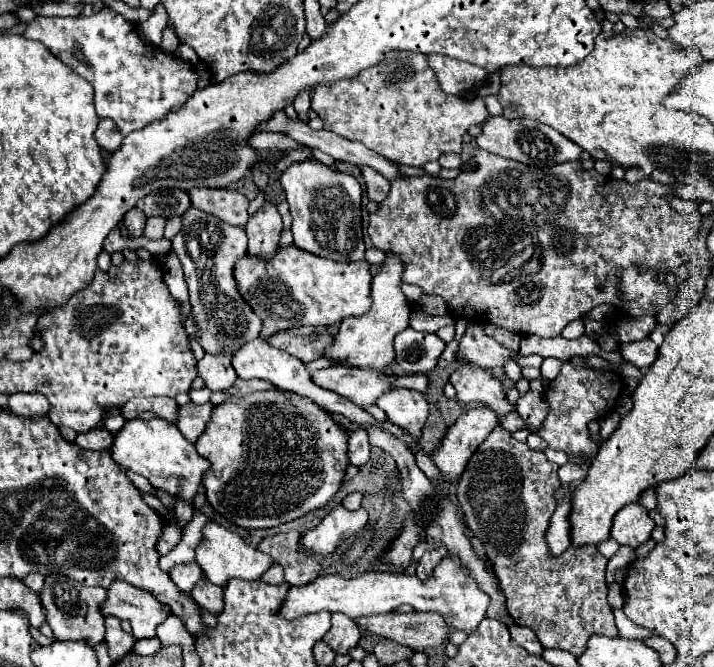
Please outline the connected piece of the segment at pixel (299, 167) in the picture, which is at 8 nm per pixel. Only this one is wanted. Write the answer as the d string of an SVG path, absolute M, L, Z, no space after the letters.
M306 159L290 165L280 177L292 213L294 245L338 263L364 259L362 239L362 189L348 173L332 173L324 163Z

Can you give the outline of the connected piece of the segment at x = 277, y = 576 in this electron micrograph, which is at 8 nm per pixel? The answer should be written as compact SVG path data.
M274 563L274 565L270 567L270 571L266 571L266 575L262 575L260 579L262 579L264 583L272 583L272 585L278 585L278 583L282 583L282 581L284 581L282 567L280 567L278 563Z

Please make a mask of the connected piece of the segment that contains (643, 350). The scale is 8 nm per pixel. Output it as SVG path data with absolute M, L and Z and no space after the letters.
M648 337L636 343L626 343L622 345L622 357L630 363L636 363L636 367L640 367L642 371L650 367L650 363L654 363L658 359L658 345L654 341L650 341Z

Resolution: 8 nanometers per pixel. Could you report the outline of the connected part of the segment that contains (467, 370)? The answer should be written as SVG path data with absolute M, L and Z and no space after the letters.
M460 361L456 371L450 375L450 383L458 391L458 399L464 403L484 403L486 407L492 407L496 415L504 415L514 409L504 397L500 381L484 367Z

